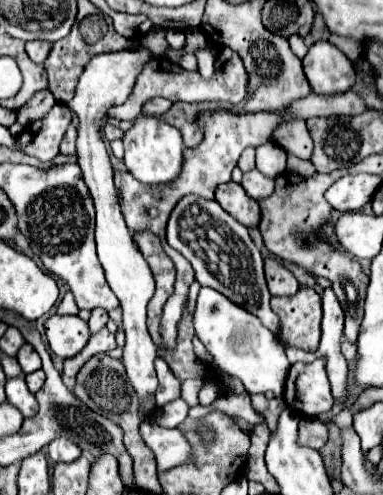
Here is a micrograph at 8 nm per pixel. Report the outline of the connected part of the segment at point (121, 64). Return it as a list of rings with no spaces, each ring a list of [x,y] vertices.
[[[137,48],[137,50],[123,50],[123,52],[113,52],[113,54],[101,54],[93,58],[87,66],[85,72],[79,78],[79,84],[75,88],[73,100],[67,104],[77,116],[79,116],[79,136],[77,136],[77,156],[79,156],[79,166],[85,178],[85,184],[89,186],[89,192],[95,202],[97,210],[97,228],[95,228],[95,242],[97,242],[97,256],[101,260],[101,266],[105,270],[105,278],[115,292],[115,296],[121,302],[123,308],[123,330],[127,336],[125,348],[123,348],[123,364],[127,370],[127,378],[131,386],[135,388],[139,396],[139,414],[145,420],[153,420],[153,412],[149,412],[149,406],[155,406],[155,390],[157,390],[157,376],[155,376],[155,366],[153,360],[157,356],[157,346],[149,336],[147,330],[147,302],[153,296],[155,282],[153,274],[141,256],[139,248],[135,246],[121,210],[119,210],[119,198],[117,190],[113,186],[113,168],[109,162],[109,154],[105,150],[103,134],[101,134],[101,118],[107,114],[107,110],[115,104],[123,104],[127,96],[133,90],[133,82],[137,74],[143,70],[143,66],[151,60],[153,52],[149,48]]]

